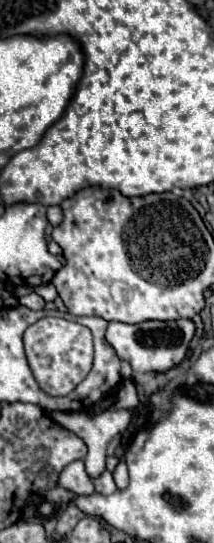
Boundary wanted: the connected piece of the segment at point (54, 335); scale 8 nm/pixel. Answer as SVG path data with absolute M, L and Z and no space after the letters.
M43 317L25 331L25 353L37 383L47 395L68 395L91 371L91 331L67 319Z

